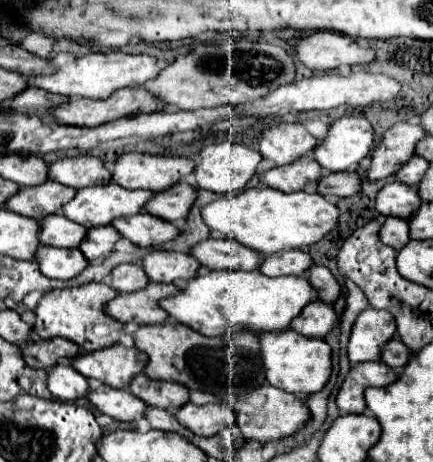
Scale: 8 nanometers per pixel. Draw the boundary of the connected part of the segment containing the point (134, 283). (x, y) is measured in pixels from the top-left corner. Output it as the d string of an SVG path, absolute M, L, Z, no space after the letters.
M118 265L110 271L110 287L118 293L132 293L138 289L144 289L148 283L148 277L144 275L140 265Z

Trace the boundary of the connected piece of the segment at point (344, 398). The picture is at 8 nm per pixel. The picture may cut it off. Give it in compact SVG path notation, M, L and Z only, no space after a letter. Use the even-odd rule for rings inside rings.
M364 361L352 365L336 395L336 405L340 413L362 413L366 409L364 389L386 387L394 381L396 381L396 373L380 361Z

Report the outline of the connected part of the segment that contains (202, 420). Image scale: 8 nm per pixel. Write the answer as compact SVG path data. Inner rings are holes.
M186 403L176 411L176 419L182 427L190 429L194 435L212 437L220 433L220 429L236 425L234 411L230 407L222 407L220 403L194 405Z

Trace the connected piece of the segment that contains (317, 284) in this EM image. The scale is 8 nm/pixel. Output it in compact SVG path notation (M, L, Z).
M312 265L306 271L306 275L308 275L308 279L310 279L310 283L316 289L316 293L318 293L320 299L324 299L326 303L334 303L338 299L340 285L338 285L338 281L334 279L334 275L326 267Z

